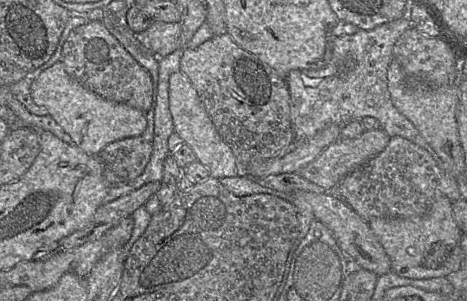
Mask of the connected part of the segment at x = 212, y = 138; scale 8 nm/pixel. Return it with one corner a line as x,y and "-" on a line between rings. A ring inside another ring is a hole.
181,71
171,74
169,78
169,108
173,118
174,132
192,148
197,161
209,170
210,177
220,180
236,176
236,159
231,148
219,135
196,89

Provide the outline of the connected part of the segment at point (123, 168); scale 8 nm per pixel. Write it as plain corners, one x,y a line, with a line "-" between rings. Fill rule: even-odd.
142,135
111,142
99,153
104,166
127,182
139,177
148,164
153,147

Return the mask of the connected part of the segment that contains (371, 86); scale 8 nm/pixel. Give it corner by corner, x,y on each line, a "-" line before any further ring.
407,17
382,24
372,30
358,30
351,35
331,36
331,57
319,69
292,70
284,78
290,94
290,119
295,139
309,138
332,124
345,124
368,116
376,118
391,137
400,136
425,149
439,168
451,173
451,168
443,162
432,146
423,138
413,123
395,107
391,100
387,83
387,70
393,59
393,48
401,35
411,27

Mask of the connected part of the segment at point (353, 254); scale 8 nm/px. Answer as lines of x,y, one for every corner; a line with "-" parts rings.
286,192
306,200
313,209
316,220
322,222
332,232
342,253
349,258
354,267
362,267
382,275
391,271
391,262
384,248
371,230
369,222
360,217
349,205
333,193

